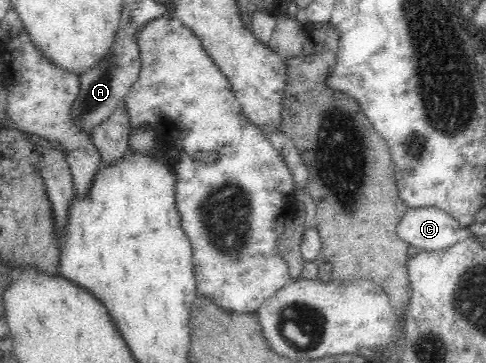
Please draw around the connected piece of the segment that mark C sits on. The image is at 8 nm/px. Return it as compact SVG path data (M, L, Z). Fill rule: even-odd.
M435 207L408 208L402 220L399 221L396 232L399 239L403 240L408 246L427 251L447 249L458 241L470 237L469 228L460 226L455 218Z

